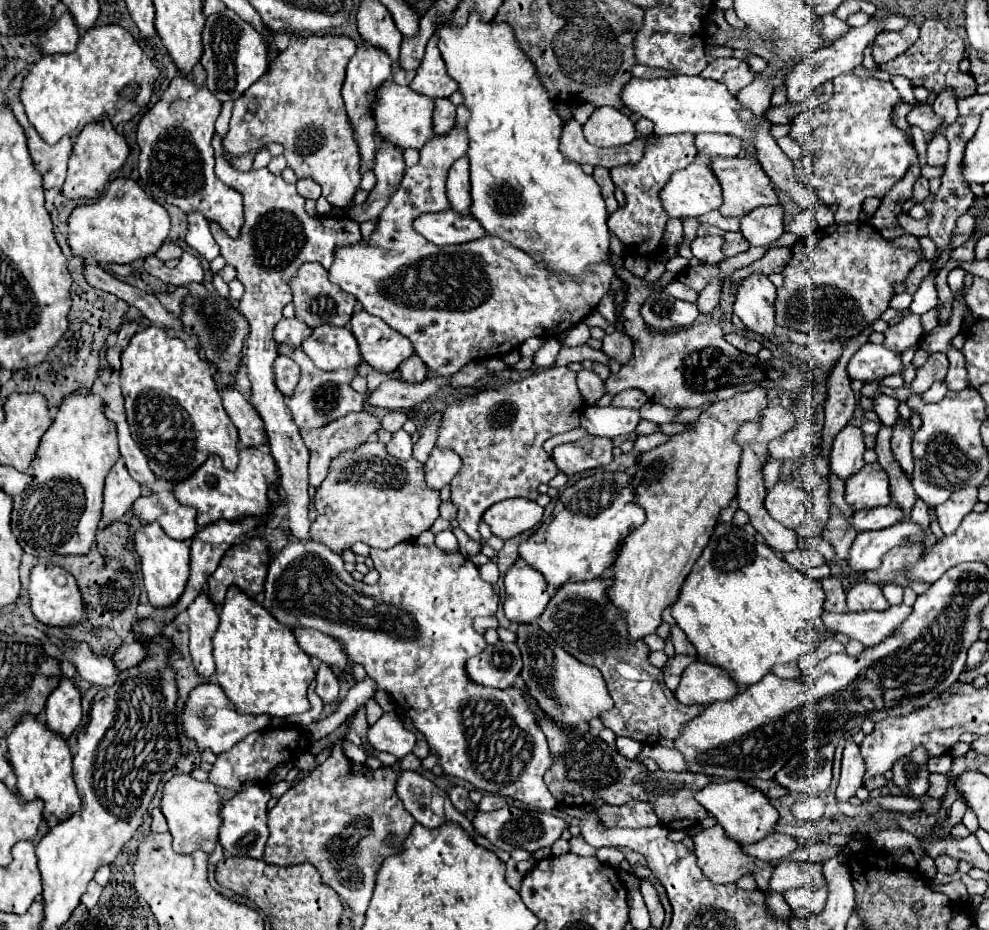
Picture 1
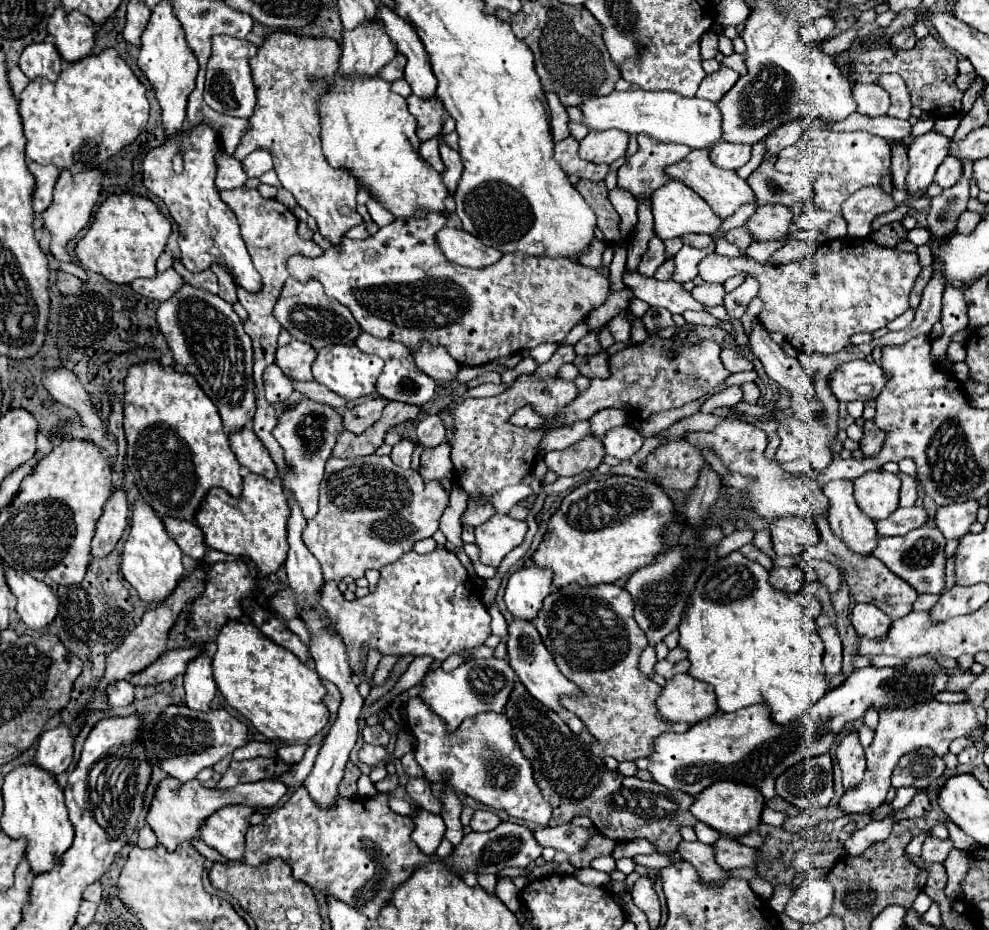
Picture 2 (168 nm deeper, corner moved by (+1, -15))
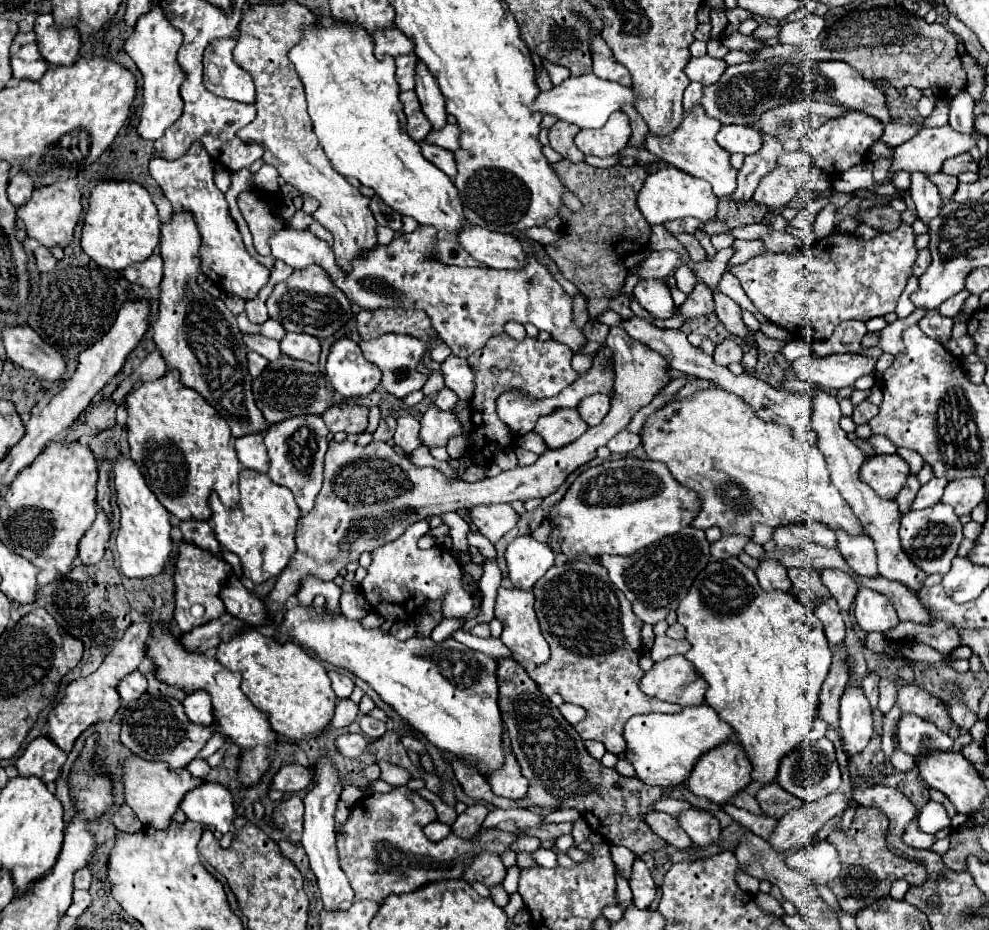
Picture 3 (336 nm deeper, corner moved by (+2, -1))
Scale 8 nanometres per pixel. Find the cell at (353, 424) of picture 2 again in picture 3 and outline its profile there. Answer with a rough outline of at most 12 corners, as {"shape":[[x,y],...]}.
{"shape":[[334,404],[322,420],[332,434],[360,434],[368,408]]}

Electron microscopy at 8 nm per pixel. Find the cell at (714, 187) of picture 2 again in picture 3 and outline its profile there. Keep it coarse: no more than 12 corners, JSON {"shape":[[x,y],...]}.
{"shape":[[702,106],[644,148],[702,178],[722,198],[736,188],[730,154],[714,136],[720,122]]}

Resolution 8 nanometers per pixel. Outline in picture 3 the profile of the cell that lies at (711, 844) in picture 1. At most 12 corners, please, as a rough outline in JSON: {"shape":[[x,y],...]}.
{"shape":[[664,812],[642,816],[646,826],[674,848],[690,848],[690,836]]}

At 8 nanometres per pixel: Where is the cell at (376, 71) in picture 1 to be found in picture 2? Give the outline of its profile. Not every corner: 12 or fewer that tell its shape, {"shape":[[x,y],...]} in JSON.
{"shape":[[383,24],[343,32],[339,76],[377,76],[395,58]]}

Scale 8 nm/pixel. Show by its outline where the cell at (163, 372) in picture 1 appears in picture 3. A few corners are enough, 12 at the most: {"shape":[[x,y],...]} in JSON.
{"shape":[[178,370],[126,398],[130,458],[178,520],[268,472]]}

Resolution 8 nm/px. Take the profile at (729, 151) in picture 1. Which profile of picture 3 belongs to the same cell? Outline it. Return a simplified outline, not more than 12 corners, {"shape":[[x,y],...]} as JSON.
{"shape":[[722,126],[716,142],[730,154],[756,154],[752,126]]}

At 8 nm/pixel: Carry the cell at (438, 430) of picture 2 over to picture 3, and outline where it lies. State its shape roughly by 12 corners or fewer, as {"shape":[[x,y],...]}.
{"shape":[[442,388],[436,396],[440,410],[452,410],[458,396],[450,388]]}

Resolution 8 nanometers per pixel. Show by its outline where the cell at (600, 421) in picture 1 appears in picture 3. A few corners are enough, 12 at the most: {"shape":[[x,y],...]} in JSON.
{"shape":[[622,430],[606,446],[616,454],[632,454],[642,440]]}

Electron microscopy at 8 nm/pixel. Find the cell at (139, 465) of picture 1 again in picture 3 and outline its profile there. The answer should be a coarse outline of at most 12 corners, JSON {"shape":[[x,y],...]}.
{"shape":[[30,326],[2,328],[14,364],[56,384],[66,360]]}

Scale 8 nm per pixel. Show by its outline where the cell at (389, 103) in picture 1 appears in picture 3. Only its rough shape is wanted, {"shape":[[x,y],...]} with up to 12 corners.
{"shape":[[332,20],[288,58],[342,176],[458,234],[452,180],[406,134],[394,58]]}

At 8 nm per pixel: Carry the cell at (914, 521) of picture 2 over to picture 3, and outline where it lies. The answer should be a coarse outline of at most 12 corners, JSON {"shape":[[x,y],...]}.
{"shape":[[946,478],[926,482],[912,504],[912,510],[930,508],[940,502]]}

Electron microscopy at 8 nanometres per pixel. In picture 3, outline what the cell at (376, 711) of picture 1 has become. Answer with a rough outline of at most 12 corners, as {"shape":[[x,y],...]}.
{"shape":[[362,716],[362,734],[380,738],[386,726],[372,716]]}

